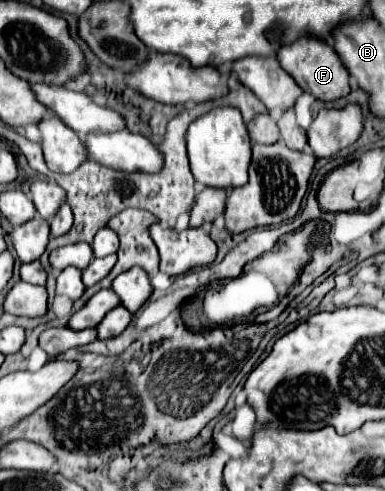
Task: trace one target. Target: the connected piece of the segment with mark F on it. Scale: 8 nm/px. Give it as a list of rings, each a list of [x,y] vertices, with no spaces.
[[[299,39],[297,43],[283,47],[281,53],[277,53],[281,67],[297,81],[297,85],[305,91],[311,93],[315,99],[321,101],[335,101],[341,97],[347,97],[351,93],[351,85],[349,85],[349,71],[345,69],[345,65],[341,63],[339,55],[335,53],[335,49],[325,43],[325,41],[317,41],[317,39]]]

